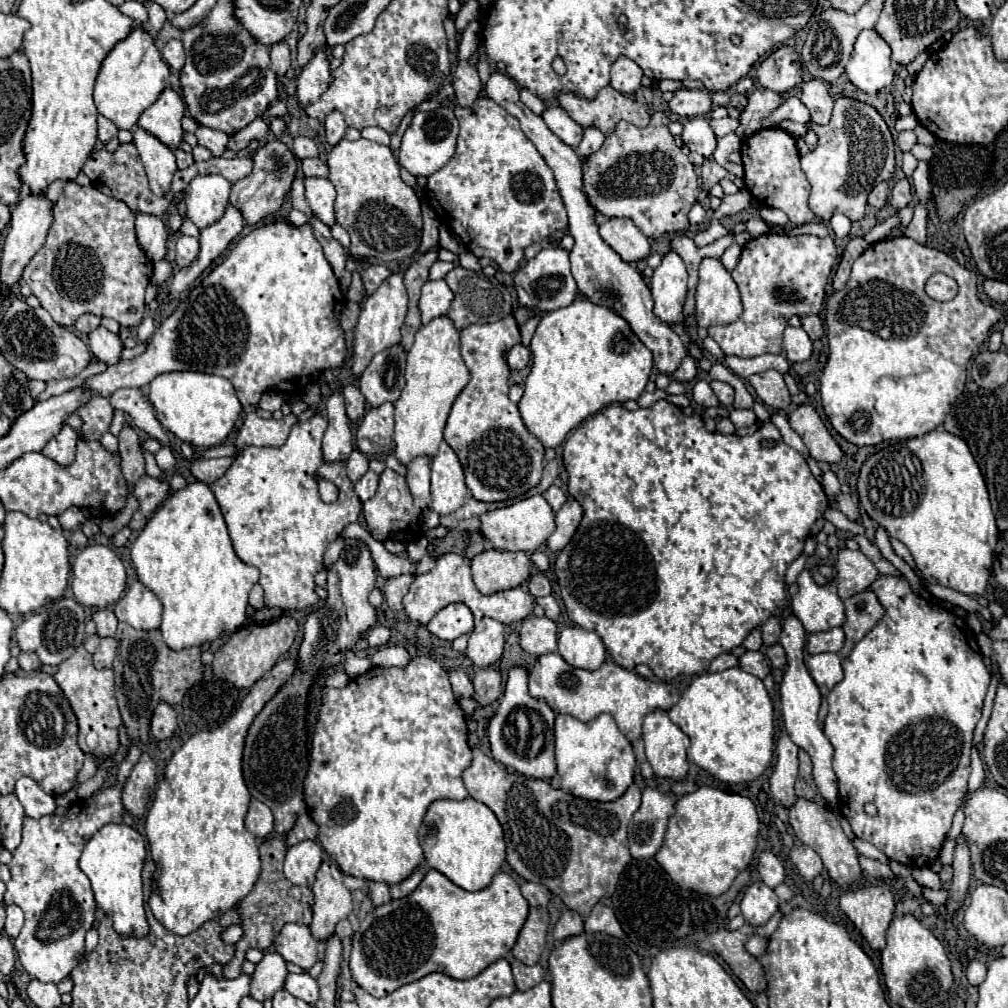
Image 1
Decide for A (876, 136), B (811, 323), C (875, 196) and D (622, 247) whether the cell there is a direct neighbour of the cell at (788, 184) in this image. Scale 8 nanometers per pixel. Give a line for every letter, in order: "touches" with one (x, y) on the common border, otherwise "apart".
A: touches (810, 189)
B: apart
C: apart
D: apart

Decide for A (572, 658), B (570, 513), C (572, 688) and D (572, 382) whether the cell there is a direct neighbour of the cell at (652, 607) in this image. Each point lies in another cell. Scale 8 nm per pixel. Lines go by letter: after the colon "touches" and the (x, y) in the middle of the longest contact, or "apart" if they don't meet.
A: touches (596, 634)
B: touches (578, 525)
C: touches (620, 665)
D: touches (588, 417)

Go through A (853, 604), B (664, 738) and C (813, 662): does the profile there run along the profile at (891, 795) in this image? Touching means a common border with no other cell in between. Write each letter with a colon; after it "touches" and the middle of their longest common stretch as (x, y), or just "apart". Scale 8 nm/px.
A: touches (873, 626)
B: apart
C: touches (840, 681)

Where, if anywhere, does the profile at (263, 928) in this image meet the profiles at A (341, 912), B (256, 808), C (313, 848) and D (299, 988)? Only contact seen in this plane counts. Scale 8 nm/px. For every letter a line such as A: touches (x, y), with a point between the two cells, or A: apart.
A: touches (311, 906)
B: touches (266, 837)
C: touches (286, 877)
D: apart

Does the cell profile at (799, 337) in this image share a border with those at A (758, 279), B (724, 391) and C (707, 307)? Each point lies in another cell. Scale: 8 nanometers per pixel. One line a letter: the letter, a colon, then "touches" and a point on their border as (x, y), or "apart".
A: touches (782, 339)
B: apart
C: apart

